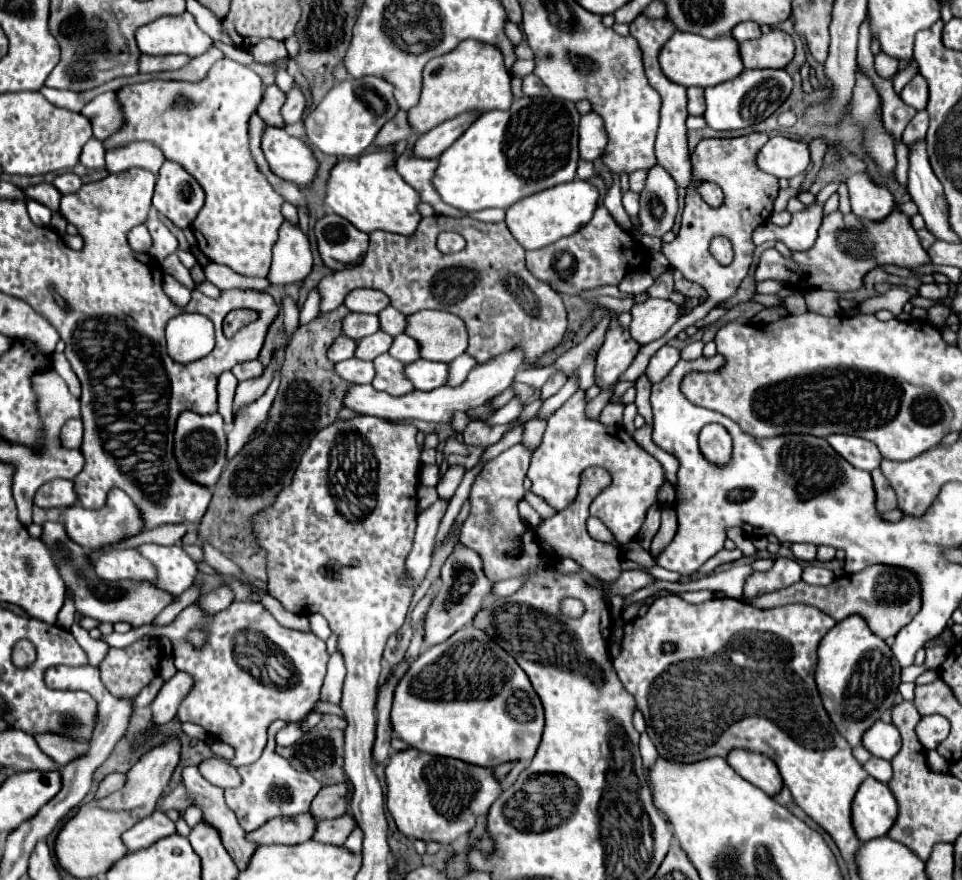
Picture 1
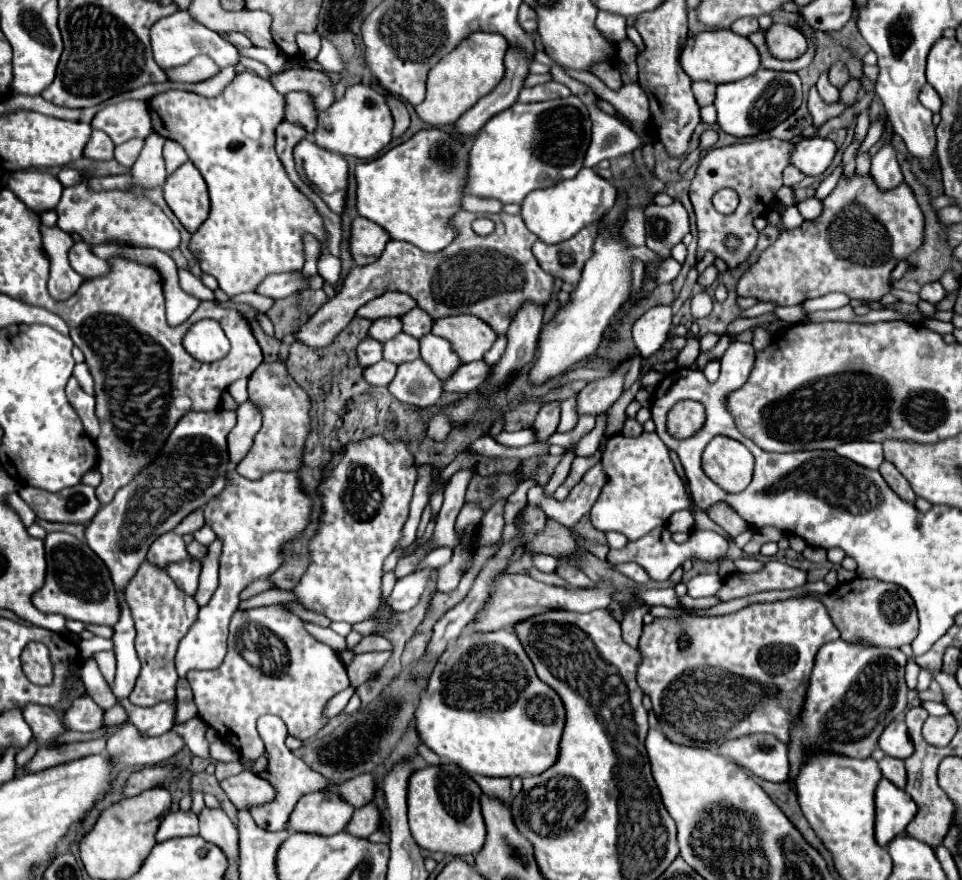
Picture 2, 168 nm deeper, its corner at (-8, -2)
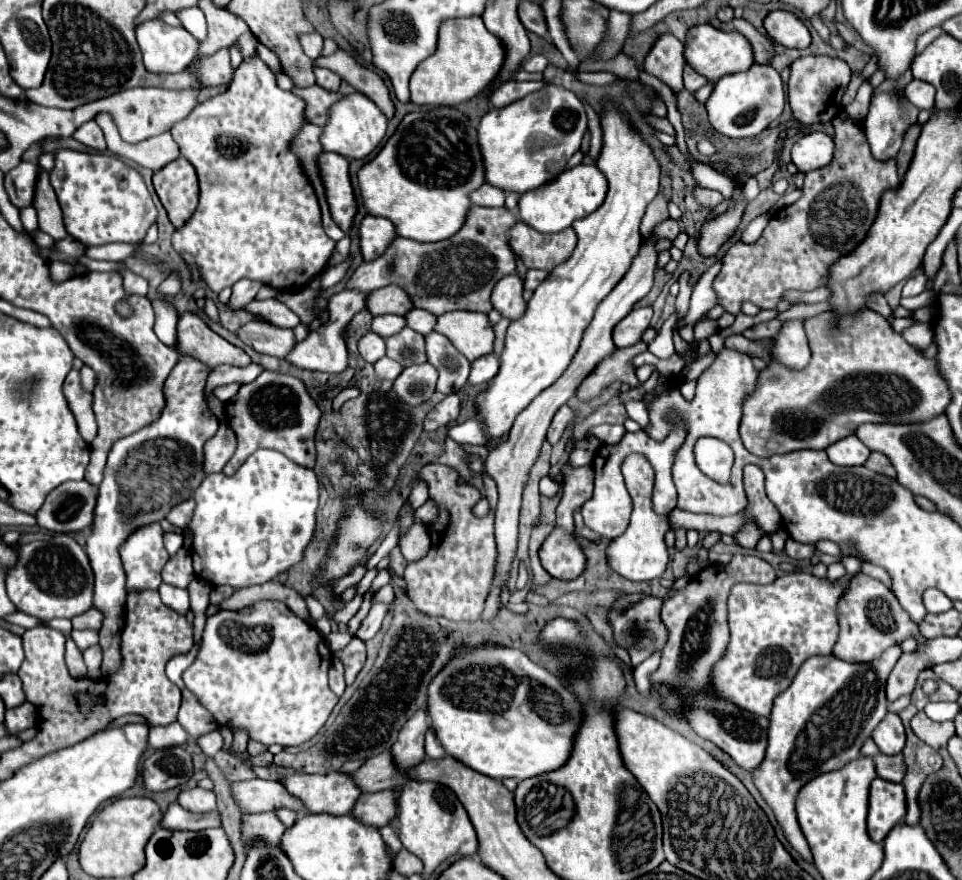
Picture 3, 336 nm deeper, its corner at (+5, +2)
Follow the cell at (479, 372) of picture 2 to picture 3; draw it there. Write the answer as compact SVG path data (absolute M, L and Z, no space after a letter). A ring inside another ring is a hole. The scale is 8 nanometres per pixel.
M493 353L491 355L483 355L477 361L473 361L469 383L473 383L473 385L487 383L497 375L497 371L499 371L499 359Z

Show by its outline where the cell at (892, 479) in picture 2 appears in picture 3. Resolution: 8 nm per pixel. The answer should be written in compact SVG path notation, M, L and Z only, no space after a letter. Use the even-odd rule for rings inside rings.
M873 451L873 453L871 453L871 457L867 459L865 467L867 467L867 469L871 469L871 471L875 471L875 473L887 475L887 477L895 477L895 475L897 475L897 473L895 473L893 463L891 463L883 453L877 453L877 451Z

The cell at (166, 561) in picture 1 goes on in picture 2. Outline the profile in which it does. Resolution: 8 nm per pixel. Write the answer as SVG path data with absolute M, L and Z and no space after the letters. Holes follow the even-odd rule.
M178 561L178 563L168 563L166 567L168 575L174 579L174 583L186 593L194 595L198 587L198 575L200 575L200 561Z

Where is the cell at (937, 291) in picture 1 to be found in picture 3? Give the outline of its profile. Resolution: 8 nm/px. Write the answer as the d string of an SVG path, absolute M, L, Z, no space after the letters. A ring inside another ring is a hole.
M917 273L913 277L907 279L907 283L903 285L903 291L901 291L901 297L913 297L913 295L919 295L925 291L925 283L927 283L927 277L923 273Z

